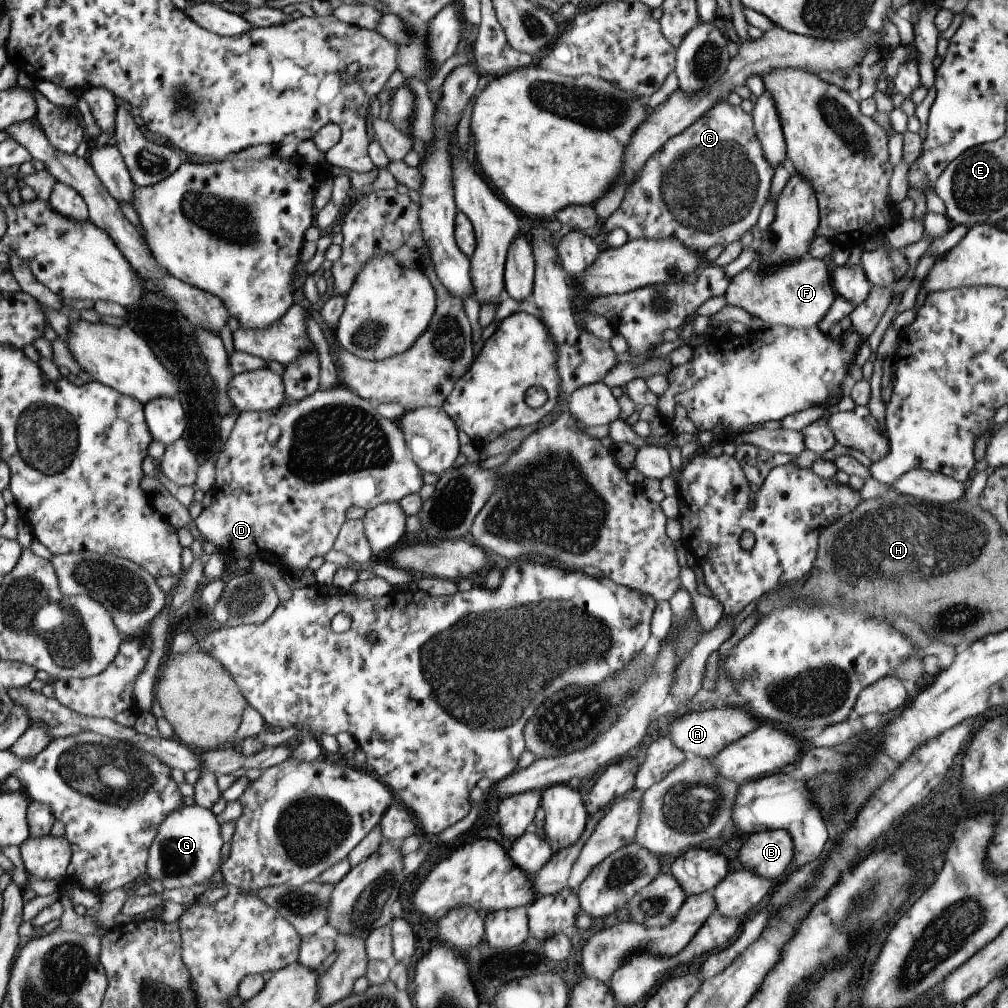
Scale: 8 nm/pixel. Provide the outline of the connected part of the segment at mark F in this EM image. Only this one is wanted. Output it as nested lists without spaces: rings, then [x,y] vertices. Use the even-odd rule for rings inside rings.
[[[809,254],[800,260],[774,266],[766,272],[744,269],[731,280],[724,295],[728,305],[738,306],[760,318],[766,327],[778,325],[794,328],[818,326],[837,296],[830,284],[826,264]]]

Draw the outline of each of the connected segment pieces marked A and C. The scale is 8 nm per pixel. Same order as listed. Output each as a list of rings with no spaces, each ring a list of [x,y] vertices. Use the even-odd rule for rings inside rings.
[[[735,706],[712,708],[689,712],[683,710],[680,716],[670,726],[670,740],[688,756],[714,758],[720,750],[738,742],[742,736],[748,736],[758,728],[760,722],[756,720],[746,708],[739,709]]]
[[[720,101],[648,158],[632,186],[625,191],[620,206],[606,219],[605,228],[608,233],[622,228],[630,240],[676,238],[688,252],[694,250],[698,254],[716,245],[726,248],[757,223],[770,197],[774,173],[774,168],[764,158],[752,115],[744,112],[741,105],[732,106],[727,101]]]

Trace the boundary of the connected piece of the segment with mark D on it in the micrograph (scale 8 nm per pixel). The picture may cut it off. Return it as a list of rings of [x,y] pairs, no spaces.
[[[341,384],[326,388],[326,390],[316,390],[314,394],[302,398],[302,400],[293,400],[286,396],[286,401],[280,408],[268,412],[246,412],[242,411],[236,419],[232,430],[223,445],[221,452],[215,464],[215,484],[218,494],[215,497],[215,503],[210,508],[205,508],[194,519],[196,528],[200,531],[201,536],[208,542],[215,544],[221,554],[230,554],[232,558],[260,558],[269,564],[276,566],[286,566],[292,570],[308,569],[310,560],[314,556],[323,556],[333,549],[334,542],[345,523],[347,517],[346,511],[351,506],[357,506],[368,511],[386,502],[398,502],[405,496],[420,492],[423,486],[423,472],[414,464],[411,452],[406,446],[404,434],[398,428],[396,421],[380,415],[376,405],[356,396],[350,389]]]

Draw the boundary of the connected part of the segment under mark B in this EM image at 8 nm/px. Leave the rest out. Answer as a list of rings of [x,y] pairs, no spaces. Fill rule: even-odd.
[[[768,829],[749,835],[740,848],[742,866],[771,882],[780,880],[793,863],[792,836],[784,829]]]

